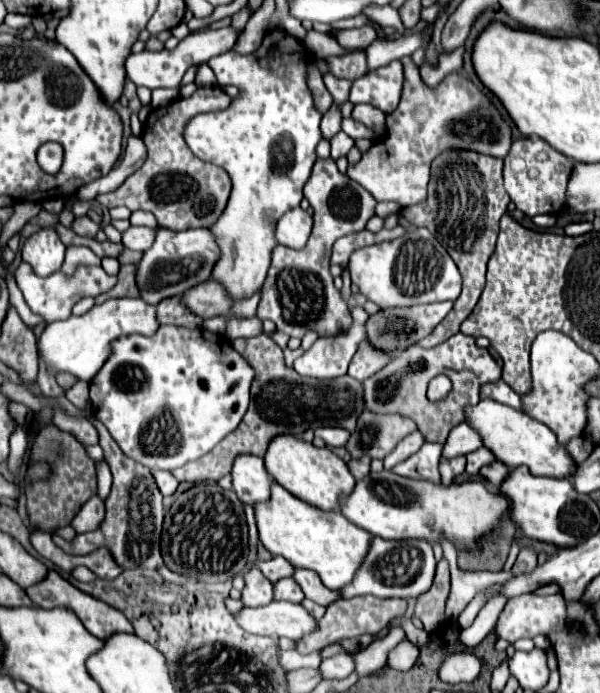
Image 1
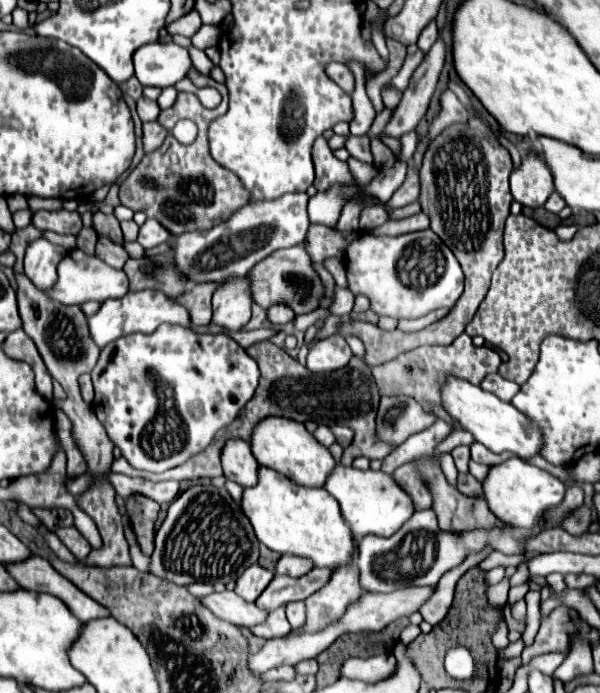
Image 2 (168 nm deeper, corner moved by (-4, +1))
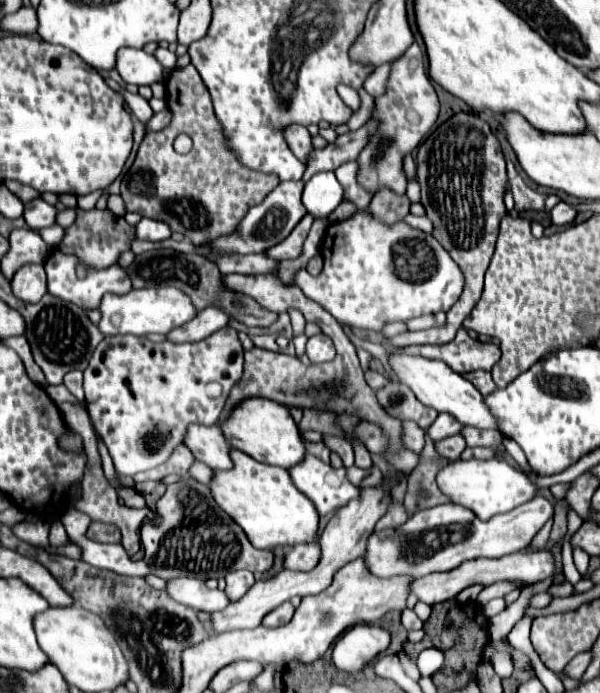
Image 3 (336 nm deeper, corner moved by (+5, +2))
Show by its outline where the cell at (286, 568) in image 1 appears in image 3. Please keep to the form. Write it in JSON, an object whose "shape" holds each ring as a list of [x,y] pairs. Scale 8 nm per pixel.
{"shape":[[[305,543],[299,547],[291,547],[285,553],[283,569],[311,571],[317,563],[319,563],[319,545],[317,543]]]}

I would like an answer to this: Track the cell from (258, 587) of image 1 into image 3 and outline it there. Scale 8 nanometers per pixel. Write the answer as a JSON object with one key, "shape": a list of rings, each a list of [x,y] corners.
{"shape":[[[230,571],[225,576],[227,587],[225,593],[231,601],[239,601],[247,589],[251,589],[251,585],[255,583],[255,577],[251,571]]]}

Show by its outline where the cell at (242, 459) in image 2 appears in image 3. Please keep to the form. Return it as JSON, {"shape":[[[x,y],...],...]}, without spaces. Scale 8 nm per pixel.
{"shape":[[[191,425],[187,431],[185,445],[191,447],[191,453],[197,461],[203,461],[213,471],[219,469],[231,469],[231,445],[227,443],[223,431],[219,425]]]}

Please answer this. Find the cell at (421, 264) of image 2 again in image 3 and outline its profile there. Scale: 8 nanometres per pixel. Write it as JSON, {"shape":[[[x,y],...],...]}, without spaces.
{"shape":[[[355,161],[343,163],[335,169],[335,175],[345,189],[345,199],[353,201],[359,207],[359,211],[353,217],[327,227],[327,233],[323,239],[323,249],[321,249],[323,259],[325,259],[325,267],[323,267],[321,275],[311,277],[307,271],[299,271],[295,275],[295,285],[309,299],[323,305],[339,323],[345,323],[349,327],[359,327],[359,329],[381,331],[385,323],[405,321],[405,319],[419,317],[425,313],[449,311],[451,305],[459,299],[459,295],[463,291],[463,275],[461,275],[457,263],[439,245],[439,241],[429,233],[407,227],[407,223],[403,223],[403,221],[397,225],[383,225],[375,219],[371,219],[369,215],[365,215],[365,203],[369,203],[373,195],[357,179],[359,163],[355,163]]]}

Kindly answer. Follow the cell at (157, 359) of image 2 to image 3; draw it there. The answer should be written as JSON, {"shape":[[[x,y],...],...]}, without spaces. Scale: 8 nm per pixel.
{"shape":[[[223,327],[195,343],[155,343],[147,337],[113,335],[105,337],[85,369],[85,401],[91,423],[109,449],[113,465],[121,477],[131,477],[165,463],[171,451],[183,443],[191,423],[215,425],[229,391],[243,375],[243,349],[233,327]]]}

